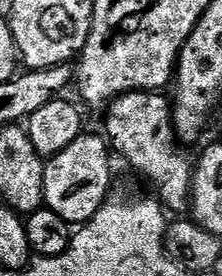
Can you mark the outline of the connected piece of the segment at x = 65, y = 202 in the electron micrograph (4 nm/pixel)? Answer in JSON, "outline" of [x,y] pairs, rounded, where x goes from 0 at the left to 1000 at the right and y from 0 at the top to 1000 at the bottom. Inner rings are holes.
{"outline":[[[383,478],[338,522],[311,522],[284,551],[216,576],[203,587],[203,746],[315,812],[410,801],[495,714],[491,656],[509,616],[491,605],[491,558],[500,543],[468,496],[432,500]]]}

